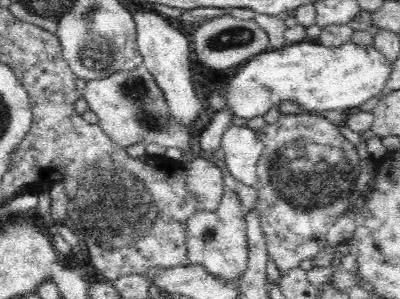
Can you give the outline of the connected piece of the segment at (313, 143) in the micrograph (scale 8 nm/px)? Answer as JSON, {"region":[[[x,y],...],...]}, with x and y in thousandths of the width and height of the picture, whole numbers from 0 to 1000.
{"region":[[[705,381],[688,411],[663,415],[640,438],[645,462],[660,478],[655,522],[645,535],[645,706],[650,709],[650,759],[670,829],[670,860],[688,876],[693,900],[708,920],[720,900],[748,893],[748,880],[760,870],[788,863],[818,823],[820,769],[843,742],[853,719],[863,712],[878,679],[885,679],[883,642],[890,625],[893,602],[903,579],[898,528],[893,522],[890,488],[863,462],[848,428],[838,421],[820,395],[785,381]]]}

